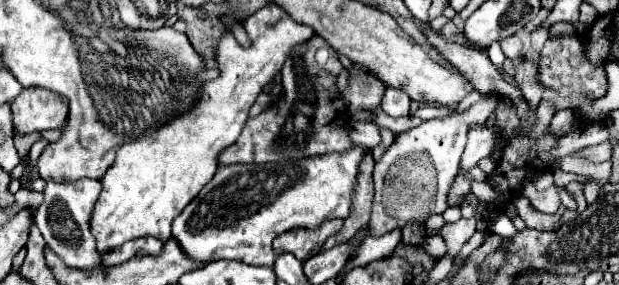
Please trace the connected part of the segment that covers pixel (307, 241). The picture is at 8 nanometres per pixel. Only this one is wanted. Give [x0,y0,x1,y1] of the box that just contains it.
[274,219,344,261]

